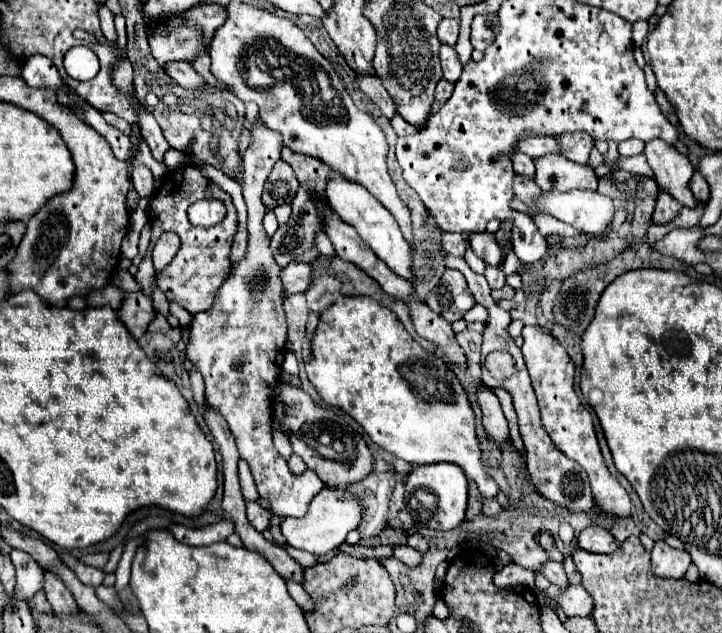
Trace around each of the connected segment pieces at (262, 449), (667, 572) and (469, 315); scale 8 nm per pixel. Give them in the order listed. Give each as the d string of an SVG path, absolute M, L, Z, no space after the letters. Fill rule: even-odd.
M258 119L254 123L254 143L242 157L242 195L248 207L248 247L246 257L232 267L226 283L210 309L200 311L192 319L192 339L188 343L188 357L200 369L206 383L206 401L222 413L236 439L242 459L248 461L258 493L270 503L274 515L304 517L310 501L318 495L324 483L312 469L294 475L288 461L274 449L272 443L272 401L280 385L284 345L288 339L288 323L284 313L284 285L280 281L280 265L270 251L270 237L262 227L266 205L262 203L264 183L280 159L282 135L266 129Z
M656 541L652 549L652 569L658 577L674 577L680 579L684 577L686 569L690 567L692 559L688 551L674 549L666 545L664 541Z
M474 305L472 309L465 313L463 320L466 322L482 322L486 321L486 309L482 309L482 305Z

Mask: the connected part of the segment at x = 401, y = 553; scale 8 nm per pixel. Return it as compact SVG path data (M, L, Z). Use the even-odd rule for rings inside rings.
M404 545L404 547L394 547L394 557L400 559L404 565L410 565L410 567L422 563L422 555L420 555L416 549L408 547L408 545Z

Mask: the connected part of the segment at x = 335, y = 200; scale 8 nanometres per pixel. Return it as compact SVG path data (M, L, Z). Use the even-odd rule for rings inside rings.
M330 171L330 183L328 183L328 189L326 189L326 195L330 199L330 205L332 209L342 217L342 221L346 221L348 225L352 225L360 239L364 243L370 245L370 249L402 279L414 283L416 277L414 277L414 271L412 271L412 251L410 251L410 245L408 241L404 239L396 219L388 213L388 209L374 197L370 195L364 187L356 185L356 183L350 183L346 181L338 171Z

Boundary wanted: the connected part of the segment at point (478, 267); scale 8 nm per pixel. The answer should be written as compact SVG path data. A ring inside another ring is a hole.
M469 243L466 247L464 259L474 272L482 274L485 271L486 264L484 263L484 261L482 261L482 259L474 254Z

